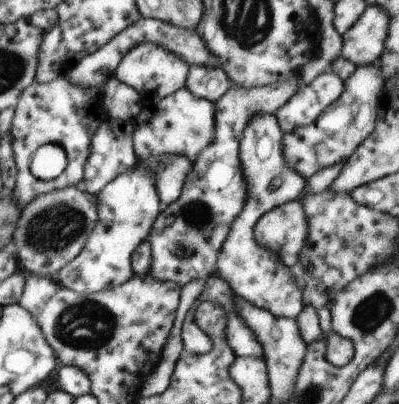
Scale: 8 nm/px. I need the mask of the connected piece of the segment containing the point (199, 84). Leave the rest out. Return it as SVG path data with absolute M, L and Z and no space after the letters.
M190 65L185 87L198 98L217 103L218 100L231 88L232 81L226 72L220 68L210 66Z

